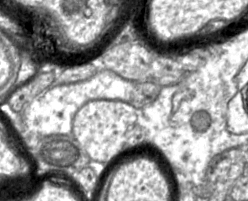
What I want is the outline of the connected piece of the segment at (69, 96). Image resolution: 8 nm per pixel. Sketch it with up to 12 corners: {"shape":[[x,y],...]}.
{"shape":[[108,69],[57,85],[22,111],[41,135],[72,134],[97,99],[132,102],[136,82]]}

